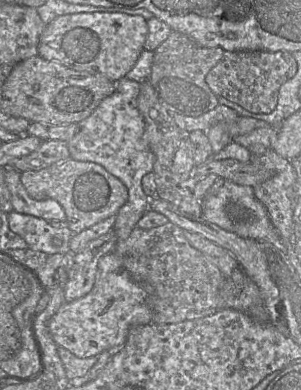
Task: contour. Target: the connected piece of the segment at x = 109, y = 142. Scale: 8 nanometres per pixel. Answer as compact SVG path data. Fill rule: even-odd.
M126 77L116 82L115 91L79 123L79 131L68 143L70 158L94 162L122 181L128 190L128 199L116 214L113 231L123 241L137 227L139 219L149 210L149 200L141 185L145 174L152 172L154 154L145 138L145 123L138 108L140 83Z

